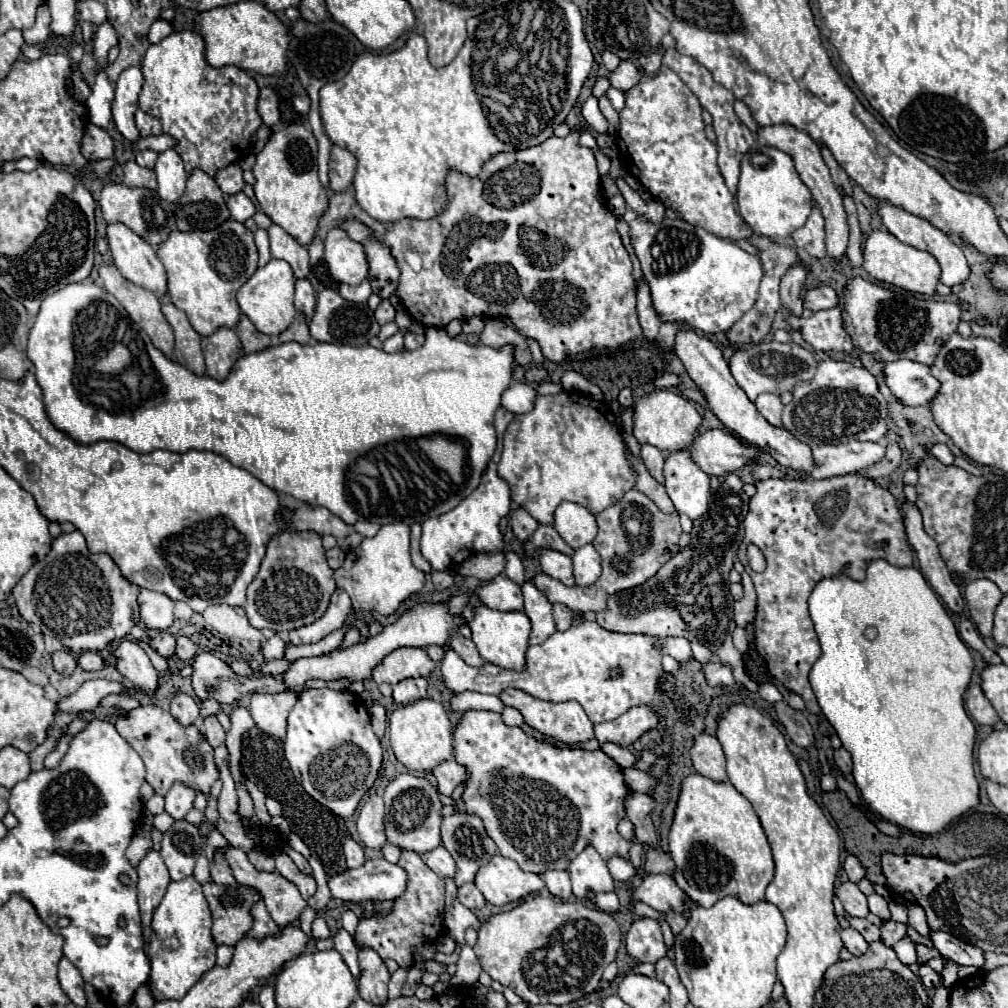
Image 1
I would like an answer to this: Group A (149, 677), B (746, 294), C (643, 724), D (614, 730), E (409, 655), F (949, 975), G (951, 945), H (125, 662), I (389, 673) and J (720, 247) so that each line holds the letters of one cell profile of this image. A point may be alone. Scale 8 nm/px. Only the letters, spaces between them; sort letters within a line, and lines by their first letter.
A H
B J
C D
E I
F
G

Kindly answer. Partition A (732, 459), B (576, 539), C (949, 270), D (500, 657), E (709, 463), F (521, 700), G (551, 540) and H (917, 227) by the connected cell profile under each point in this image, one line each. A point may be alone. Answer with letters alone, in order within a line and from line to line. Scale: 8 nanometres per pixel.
A E
B
C H
D
F
G

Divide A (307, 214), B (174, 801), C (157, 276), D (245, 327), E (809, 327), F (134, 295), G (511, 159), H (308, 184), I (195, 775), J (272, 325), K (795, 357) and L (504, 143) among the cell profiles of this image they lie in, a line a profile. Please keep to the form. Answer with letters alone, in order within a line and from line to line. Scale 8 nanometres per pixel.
A H
B
C
D
E
F
G
I
J
K
L

